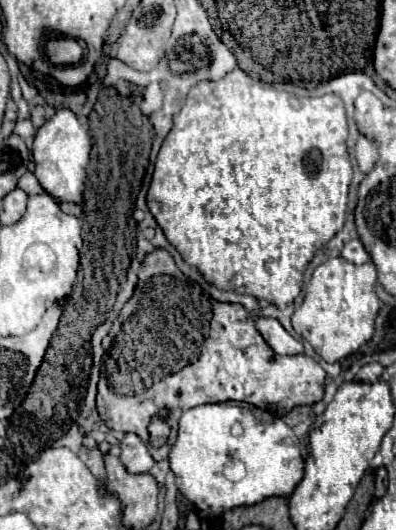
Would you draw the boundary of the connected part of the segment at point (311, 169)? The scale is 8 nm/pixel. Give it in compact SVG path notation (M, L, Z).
M233 69L219 81L201 81L197 83L189 95L181 111L175 115L175 125L165 137L157 161L155 161L155 173L153 181L147 193L147 205L153 213L155 221L163 229L169 243L181 253L185 263L191 267L197 267L201 275L215 285L217 289L245 293L257 299L267 299L269 303L277 305L279 309L285 309L295 301L295 297L301 291L303 285L303 273L307 263L313 259L313 255L337 233L343 229L345 213L347 213L347 195L349 195L349 183L351 183L351 161L347 155L347 117L345 117L345 105L337 95L323 95L323 97L297 97L287 91L275 89L273 85L265 85L259 79L247 75L241 69Z

